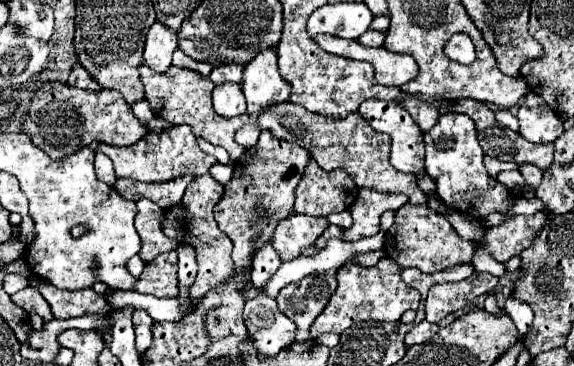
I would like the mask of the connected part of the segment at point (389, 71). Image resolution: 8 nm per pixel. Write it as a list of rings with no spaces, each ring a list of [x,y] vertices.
[[[375,47],[375,49],[325,49],[329,53],[357,59],[357,61],[367,61],[375,69],[375,79],[381,85],[387,87],[401,87],[409,83],[411,79],[417,77],[417,63],[413,61],[411,55],[399,55],[385,51],[385,47]]]

